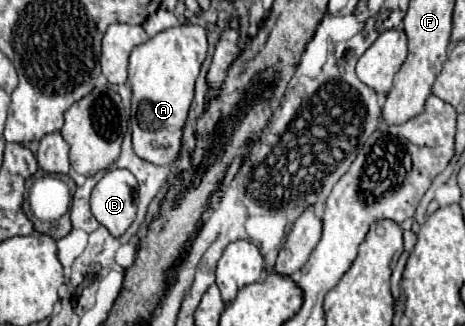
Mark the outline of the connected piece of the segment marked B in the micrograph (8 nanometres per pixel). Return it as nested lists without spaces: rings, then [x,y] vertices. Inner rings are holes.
[[[107,170],[91,192],[91,212],[111,236],[123,236],[137,214],[137,180],[129,170]]]

